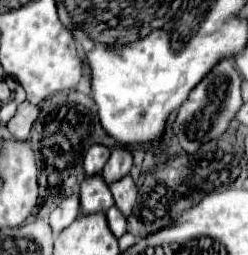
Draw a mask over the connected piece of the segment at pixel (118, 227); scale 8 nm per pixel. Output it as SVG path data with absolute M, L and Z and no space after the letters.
M115 206L105 214L107 216L107 222L109 222L109 228L113 230L115 238L121 238L121 234L125 234L125 218L119 214L119 210L115 210Z

